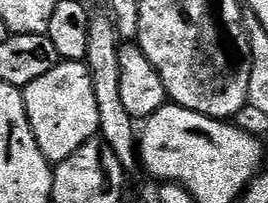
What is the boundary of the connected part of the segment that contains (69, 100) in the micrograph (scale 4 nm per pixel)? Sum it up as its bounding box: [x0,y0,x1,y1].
[24,60,100,163]

